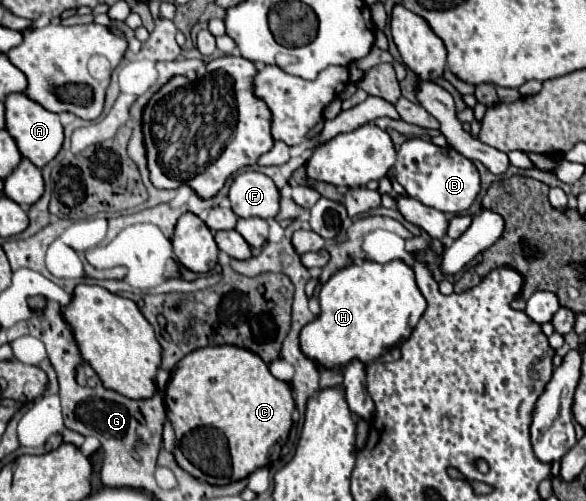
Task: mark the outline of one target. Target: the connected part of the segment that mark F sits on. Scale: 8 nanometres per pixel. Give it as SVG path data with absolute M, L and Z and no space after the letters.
M257 171L239 173L229 189L229 199L237 217L271 219L279 213L279 191L275 183Z

